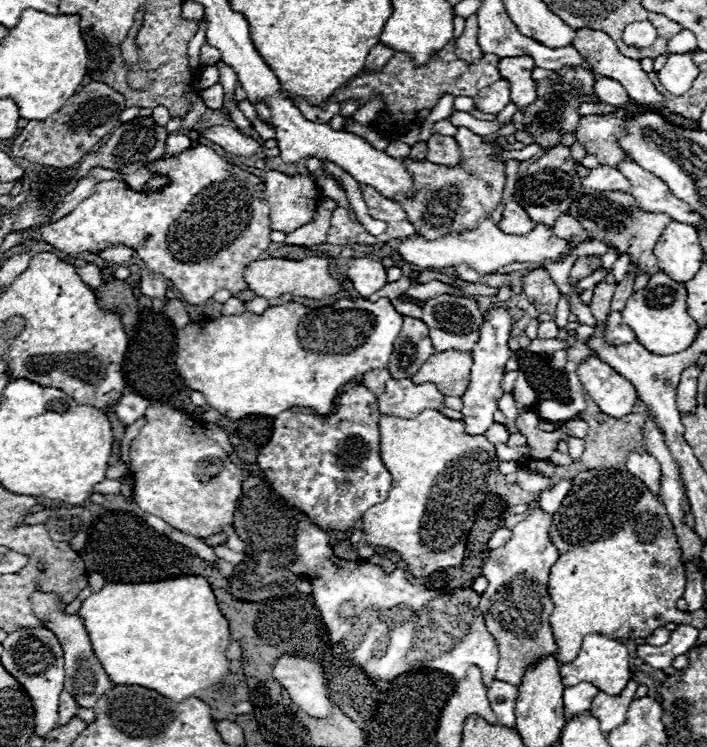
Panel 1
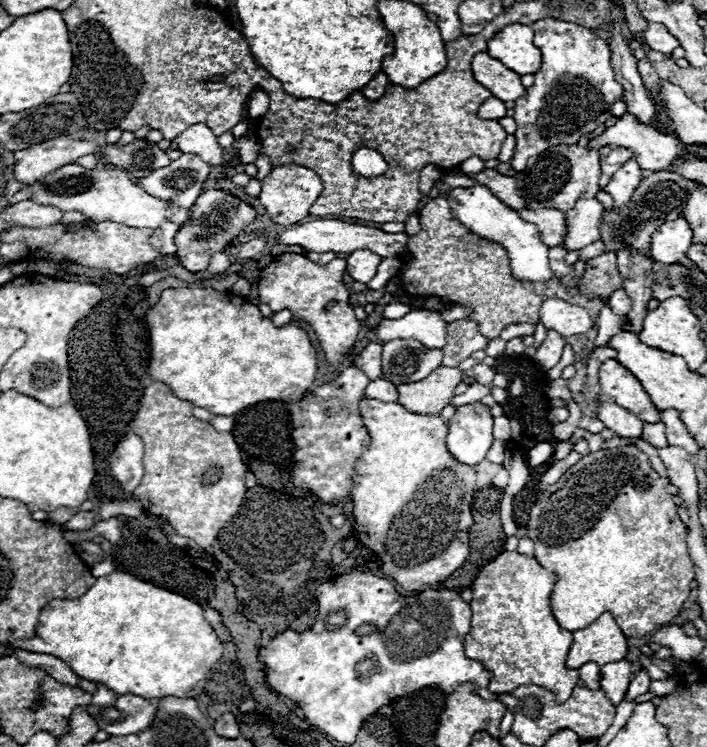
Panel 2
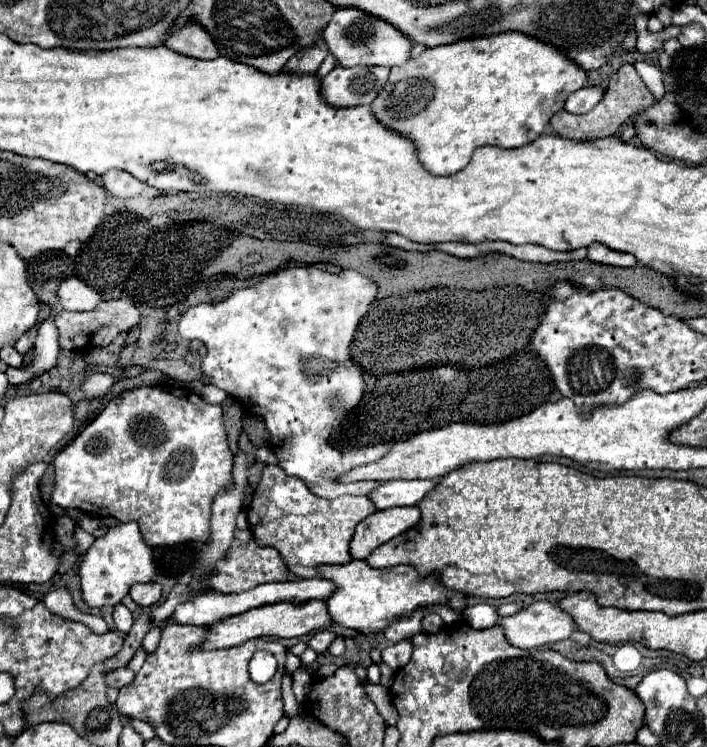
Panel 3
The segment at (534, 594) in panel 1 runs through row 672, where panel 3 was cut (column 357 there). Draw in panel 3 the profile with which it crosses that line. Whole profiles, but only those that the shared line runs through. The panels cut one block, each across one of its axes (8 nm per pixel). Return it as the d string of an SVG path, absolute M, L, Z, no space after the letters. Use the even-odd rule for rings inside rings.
M268 464L252 498L248 524L254 532L254 540L258 544L276 548L292 574L312 578L318 574L316 568L322 564L348 564L352 560L348 546L354 528L374 512L376 508L368 496L340 496L326 500L314 496L302 480L286 476L280 466ZM268 504L274 506L272 512L268 512Z

